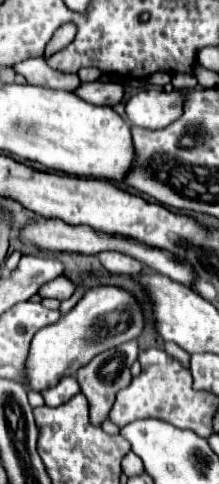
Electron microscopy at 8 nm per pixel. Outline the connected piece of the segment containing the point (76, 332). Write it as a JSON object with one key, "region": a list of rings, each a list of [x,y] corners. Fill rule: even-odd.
{"region":[[[118,287],[88,289],[76,303],[76,307],[62,315],[58,323],[52,323],[34,335],[24,367],[28,389],[42,393],[54,387],[58,379],[76,375],[80,367],[90,363],[90,359],[94,359],[102,351],[136,339],[142,333],[142,327],[144,315],[140,313],[140,305],[136,305],[136,299],[128,295],[128,291]]]}

